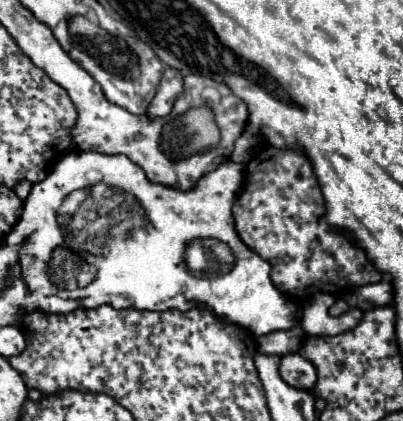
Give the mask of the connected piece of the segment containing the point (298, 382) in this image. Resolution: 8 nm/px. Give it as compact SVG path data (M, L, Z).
M286 354L282 356L282 362L280 362L282 372L286 372L288 376L288 384L294 386L294 388L300 388L300 390L310 390L314 388L316 384L316 368L312 362L308 362L306 358L302 358L300 354Z

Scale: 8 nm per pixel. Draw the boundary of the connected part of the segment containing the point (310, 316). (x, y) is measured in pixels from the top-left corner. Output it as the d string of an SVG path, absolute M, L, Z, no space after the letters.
M316 293L303 308L301 326L307 336L335 336L353 329L364 316L360 308L352 308L346 314L332 318L329 308L335 298L326 293Z

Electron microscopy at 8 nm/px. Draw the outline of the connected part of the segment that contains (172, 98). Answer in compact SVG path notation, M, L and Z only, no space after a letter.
M166 66L164 74L162 74L162 80L160 80L160 86L158 86L158 92L156 92L154 100L150 102L150 106L146 110L146 116L150 120L166 116L172 110L174 102L180 98L182 92L184 92L184 76L182 76L182 72L176 70L176 68Z

